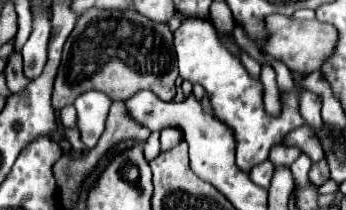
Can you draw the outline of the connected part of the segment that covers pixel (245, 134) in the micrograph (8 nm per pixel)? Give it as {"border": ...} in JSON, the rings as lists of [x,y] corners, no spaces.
{"border":[[[184,20],[180,24],[180,28],[174,32],[174,48],[176,48],[176,56],[178,56],[178,66],[180,66],[180,74],[188,74],[188,80],[192,84],[200,84],[208,96],[210,96],[210,104],[214,114],[220,120],[226,120],[234,132],[236,132],[236,164],[244,170],[250,172],[250,168],[254,164],[260,164],[268,158],[268,152],[274,144],[282,142],[282,138],[306,124],[298,112],[298,98],[296,92],[292,94],[280,94],[282,100],[282,114],[280,116],[270,116],[264,110],[262,104],[262,82],[260,80],[252,80],[248,76],[248,72],[244,70],[244,66],[240,64],[238,58],[234,58],[218,40],[218,34],[214,30],[214,26],[208,20]]]}

